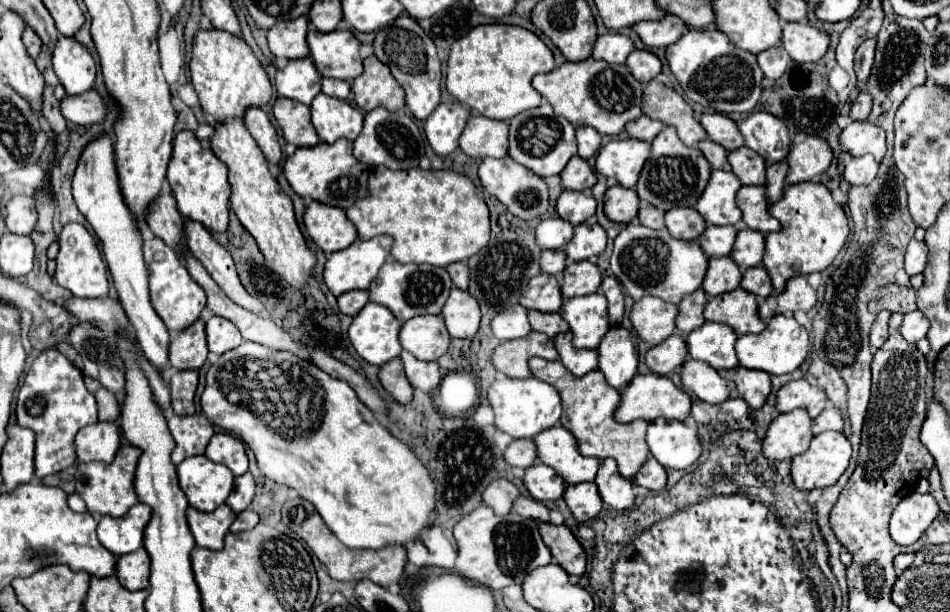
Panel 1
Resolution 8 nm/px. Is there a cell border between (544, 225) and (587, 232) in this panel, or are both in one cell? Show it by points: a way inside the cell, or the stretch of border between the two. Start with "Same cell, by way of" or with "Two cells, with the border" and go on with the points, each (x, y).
Two cells, with the border (563, 250), (563, 248), (569, 243), (569, 240), (572, 240), (575, 226)

